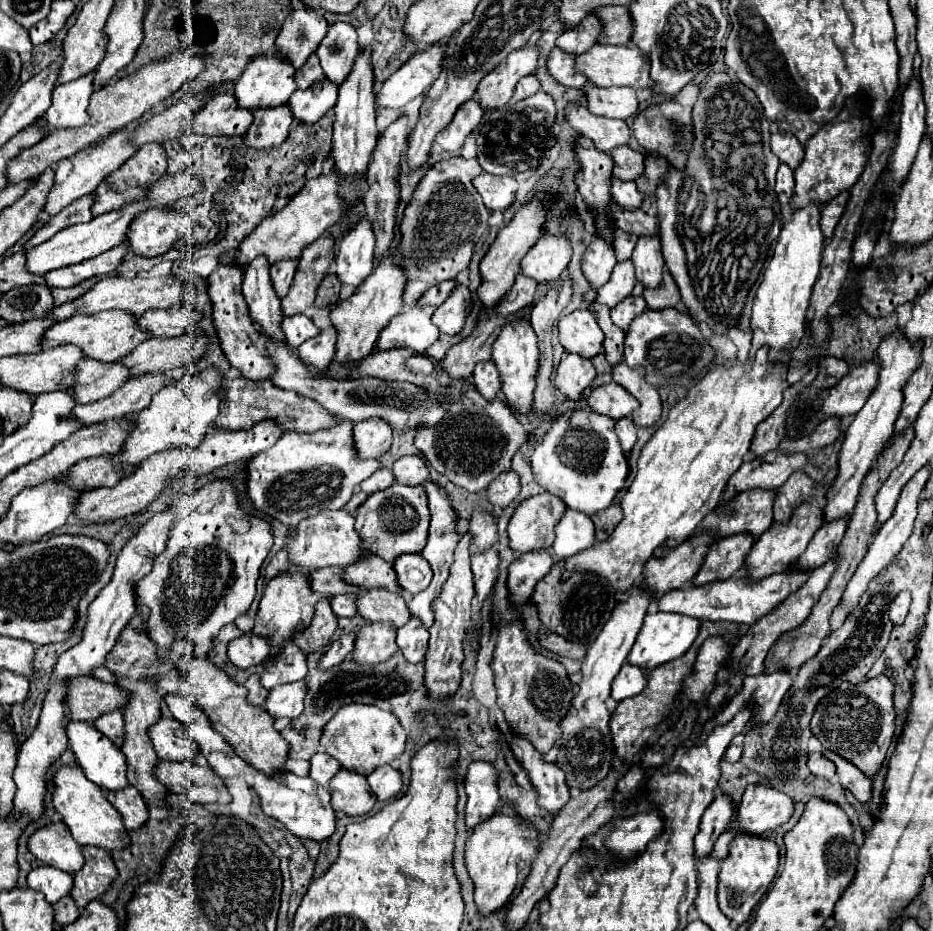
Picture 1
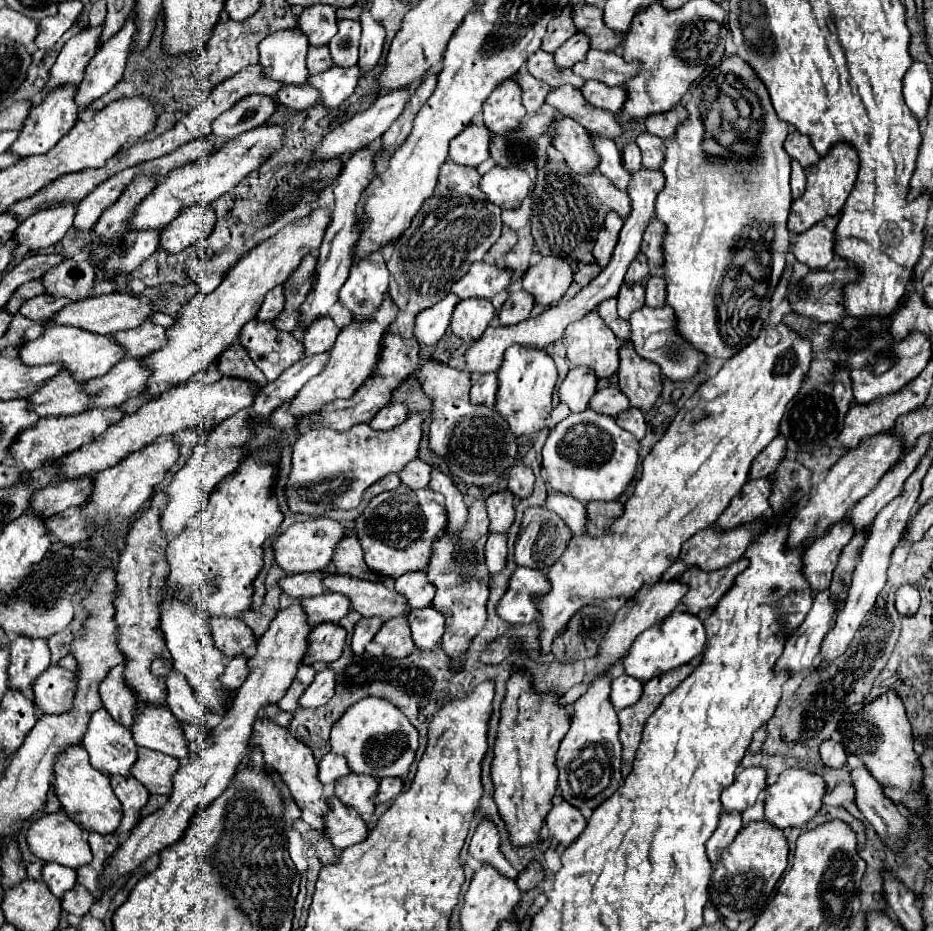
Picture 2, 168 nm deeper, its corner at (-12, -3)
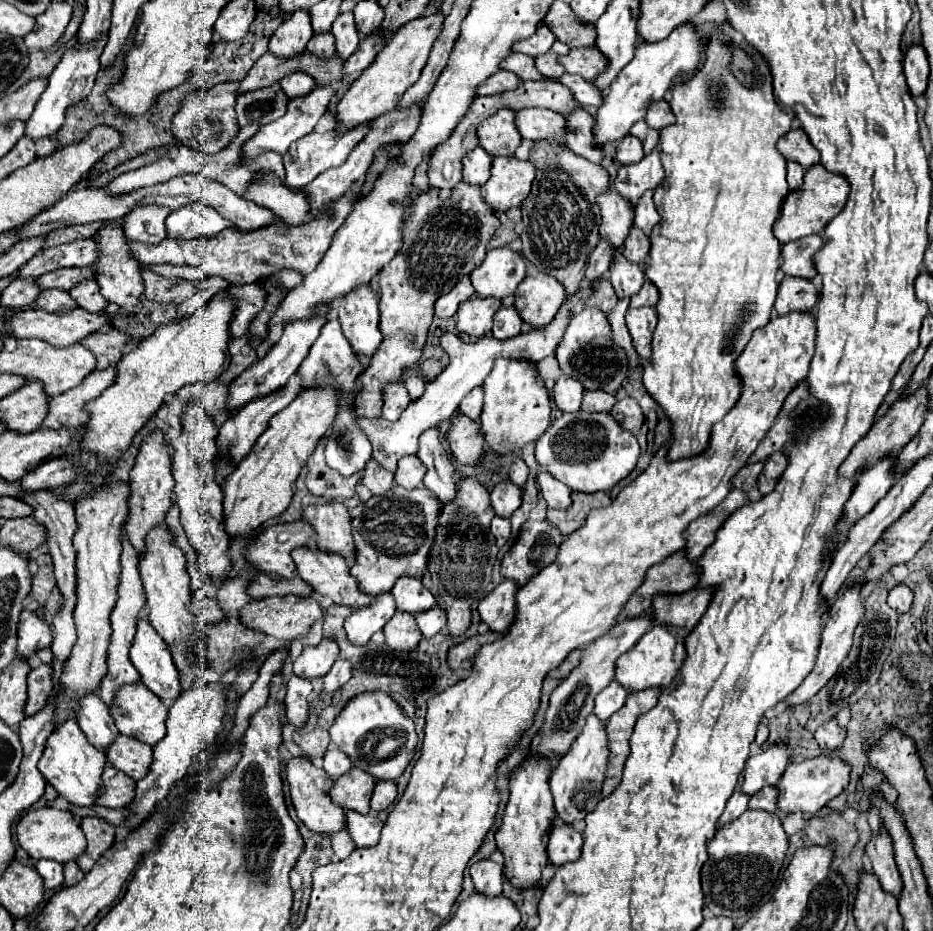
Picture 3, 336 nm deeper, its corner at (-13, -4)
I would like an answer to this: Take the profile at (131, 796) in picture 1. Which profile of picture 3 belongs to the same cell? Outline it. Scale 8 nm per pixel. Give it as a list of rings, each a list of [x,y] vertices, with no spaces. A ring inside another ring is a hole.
[[[112,766],[104,768],[102,774],[104,792],[96,798],[96,804],[106,808],[124,808],[130,798],[134,796],[134,780],[130,780],[126,774],[114,770]]]

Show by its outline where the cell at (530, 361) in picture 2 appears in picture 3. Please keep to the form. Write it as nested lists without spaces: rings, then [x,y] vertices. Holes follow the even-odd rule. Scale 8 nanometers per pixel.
[[[498,360],[494,370],[490,372],[490,376],[486,378],[486,382],[482,384],[482,388],[474,388],[458,406],[458,412],[468,416],[470,420],[478,420],[480,414],[480,434],[486,440],[486,448],[492,450],[498,456],[506,456],[506,454],[520,454],[520,450],[524,448],[524,444],[538,440],[546,428],[550,426],[550,394],[544,386],[544,380],[538,376],[536,366],[530,366],[530,362],[518,362],[518,360]]]

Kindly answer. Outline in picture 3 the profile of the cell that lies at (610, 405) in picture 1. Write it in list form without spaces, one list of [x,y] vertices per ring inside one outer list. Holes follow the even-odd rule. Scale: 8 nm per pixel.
[[[596,390],[596,392],[586,392],[584,398],[582,398],[582,410],[584,412],[610,412],[614,402],[618,398],[612,396],[612,394],[606,394],[602,390]]]

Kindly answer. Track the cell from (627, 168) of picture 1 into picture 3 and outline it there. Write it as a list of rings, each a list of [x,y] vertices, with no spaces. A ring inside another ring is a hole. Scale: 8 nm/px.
[[[624,136],[616,148],[616,158],[622,162],[622,164],[632,164],[632,162],[638,162],[640,158],[644,156],[644,150],[642,150],[642,142],[636,138],[636,136]]]

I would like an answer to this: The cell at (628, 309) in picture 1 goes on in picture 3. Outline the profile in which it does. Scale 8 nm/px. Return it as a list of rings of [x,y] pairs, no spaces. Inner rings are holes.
[[[620,252],[612,258],[608,274],[610,274],[610,282],[612,282],[618,298],[634,296],[640,290],[640,286],[644,284],[642,268],[634,262],[628,262]]]

